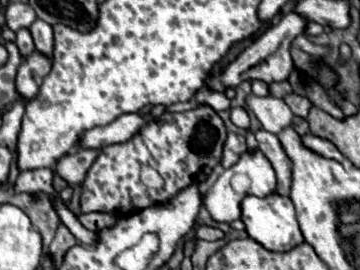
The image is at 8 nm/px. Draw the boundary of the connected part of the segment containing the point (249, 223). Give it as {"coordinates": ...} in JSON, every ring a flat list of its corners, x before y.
{"coordinates":[[276,192,270,196,264,196,264,198,246,196,242,200,242,222,244,222,248,236,270,252,288,252,304,242,304,236,296,222,292,200,288,196,280,196]]}

